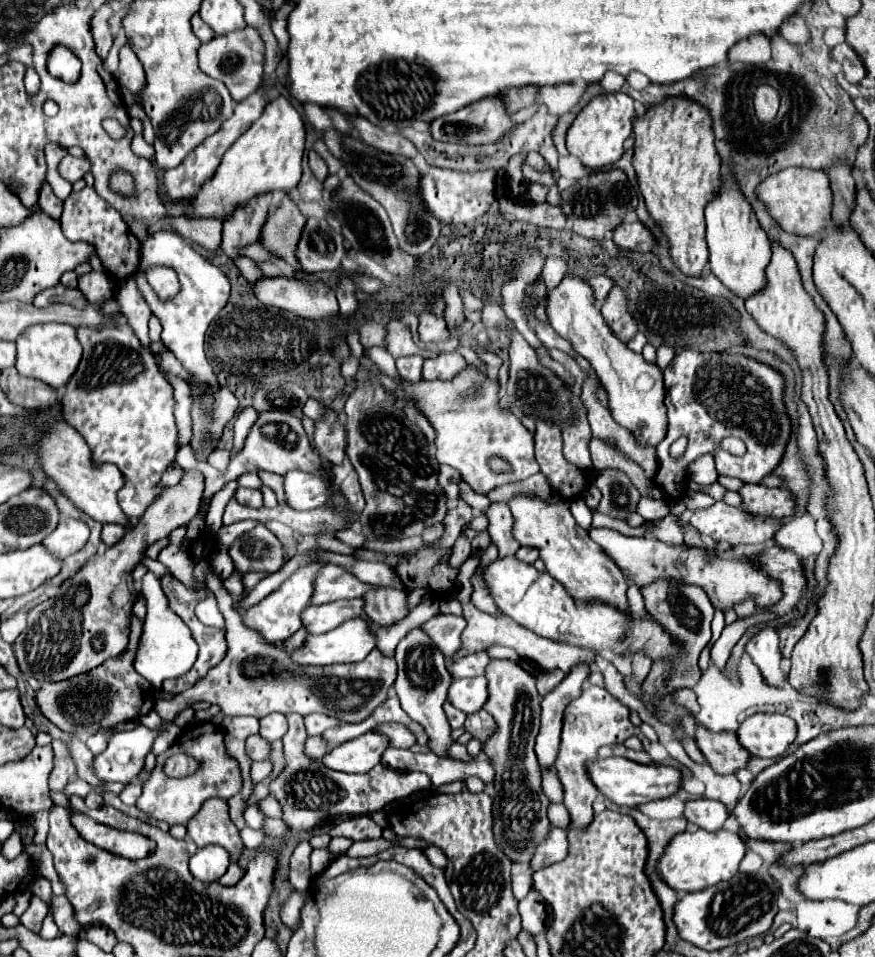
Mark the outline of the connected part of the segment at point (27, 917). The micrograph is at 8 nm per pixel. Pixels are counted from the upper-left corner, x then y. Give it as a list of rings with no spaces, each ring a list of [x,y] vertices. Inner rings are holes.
[[[32,897],[26,913],[20,917],[20,923],[22,923],[26,929],[38,933],[40,927],[42,927],[42,921],[44,921],[44,917],[46,917],[46,913],[48,913],[48,905],[46,905],[40,897]]]

